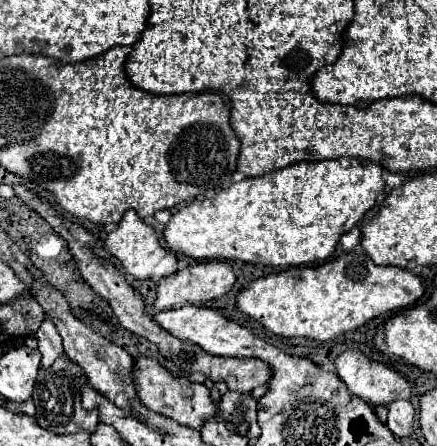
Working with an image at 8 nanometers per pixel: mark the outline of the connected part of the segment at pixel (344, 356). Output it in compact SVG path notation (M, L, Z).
M347 349L343 351L337 359L335 359L335 369L337 369L337 375L339 379L347 385L347 389L361 397L363 401L367 401L369 405L389 405L391 401L395 399L409 399L411 397L411 387L409 383L399 375L395 373L393 369L385 367L383 363L377 363L377 361L371 361L369 357L365 357L361 351L357 349Z

